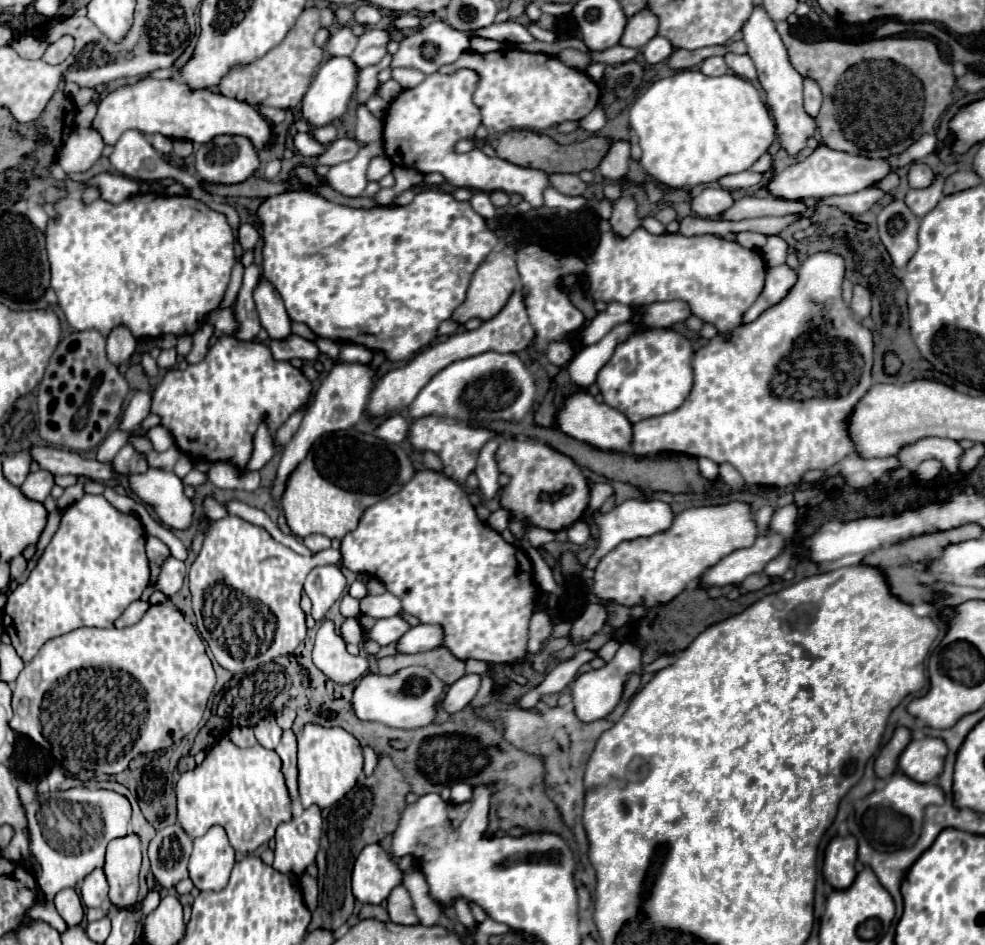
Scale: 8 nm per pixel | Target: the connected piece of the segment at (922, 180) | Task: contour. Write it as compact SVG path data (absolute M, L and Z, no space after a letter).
M916 164L908 172L908 182L910 182L910 188L922 190L922 188L928 188L930 184L934 184L934 174L932 174L932 170L928 166Z

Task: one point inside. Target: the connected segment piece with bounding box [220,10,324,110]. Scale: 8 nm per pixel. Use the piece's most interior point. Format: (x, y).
(280, 79)

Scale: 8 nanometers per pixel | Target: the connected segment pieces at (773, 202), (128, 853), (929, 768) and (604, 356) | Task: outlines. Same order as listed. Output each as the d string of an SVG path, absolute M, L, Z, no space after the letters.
M742 198L730 210L722 214L726 220L744 220L744 218L762 218L762 216L788 216L788 214L806 214L808 206L804 202L788 202L778 198Z
M126 834L108 844L104 874L110 884L112 904L120 908L132 908L136 902L140 860L140 838L136 834Z
M942 738L912 740L900 756L900 770L916 782L936 782L944 770L948 746Z
M620 324L610 334L606 334L598 344L580 348L568 362L570 380L574 382L574 386L588 388L596 380L598 370L610 360L616 344L626 340L632 334L632 330L634 330L632 324Z

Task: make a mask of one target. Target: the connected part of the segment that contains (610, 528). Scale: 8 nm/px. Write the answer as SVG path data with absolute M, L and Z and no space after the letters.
M626 500L620 506L612 508L608 514L596 512L594 514L594 522L598 526L600 540L598 540L594 556L586 564L586 568L590 568L590 570L600 562L600 558L604 554L608 554L620 542L624 542L624 540L636 540L636 538L644 538L644 536L654 536L658 532L666 532L670 528L670 524L674 522L674 512L672 512L670 504L660 502L660 500Z

